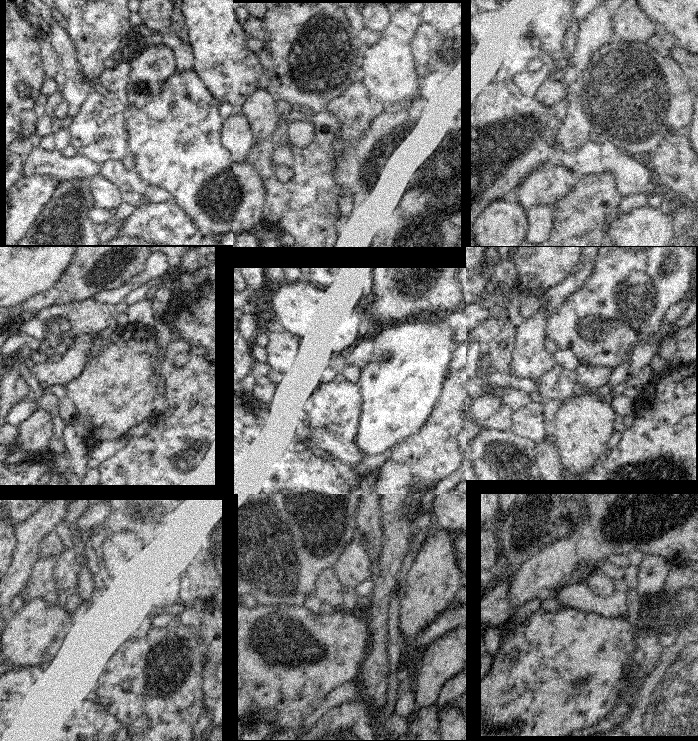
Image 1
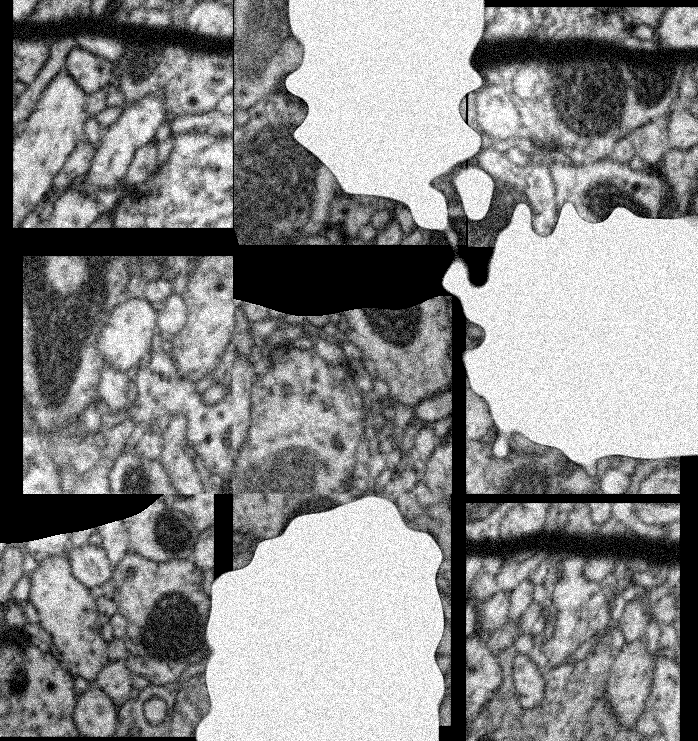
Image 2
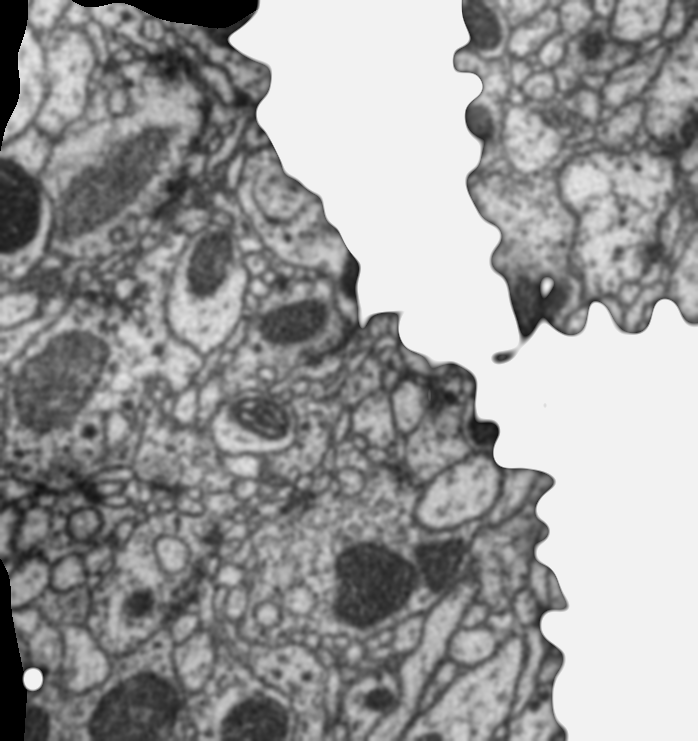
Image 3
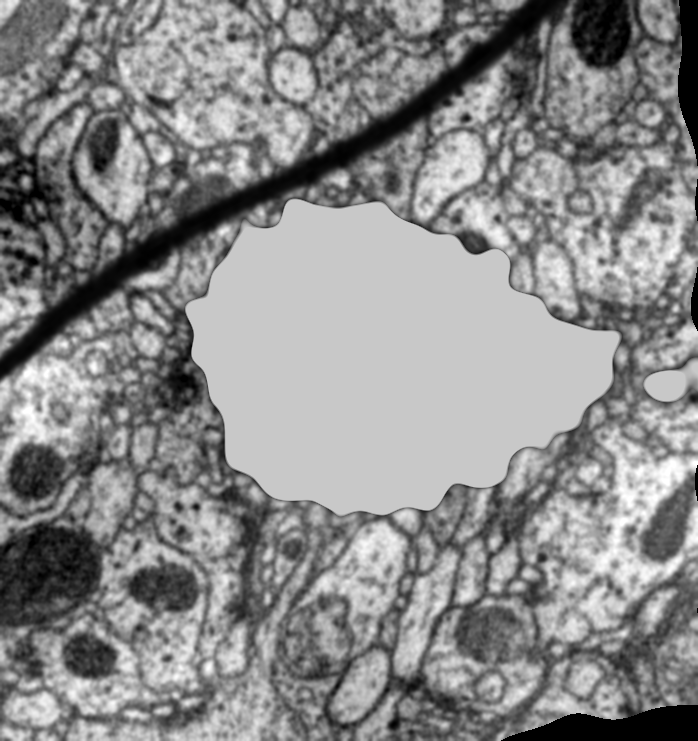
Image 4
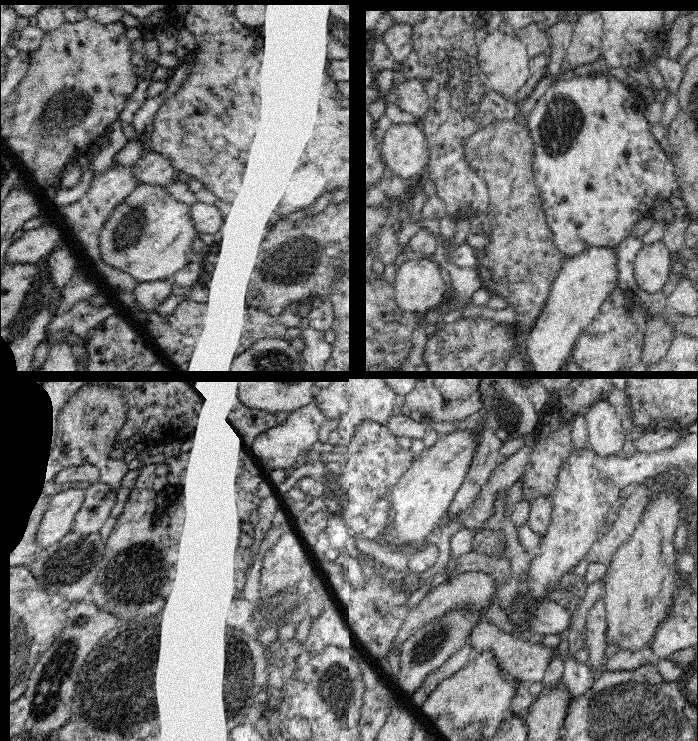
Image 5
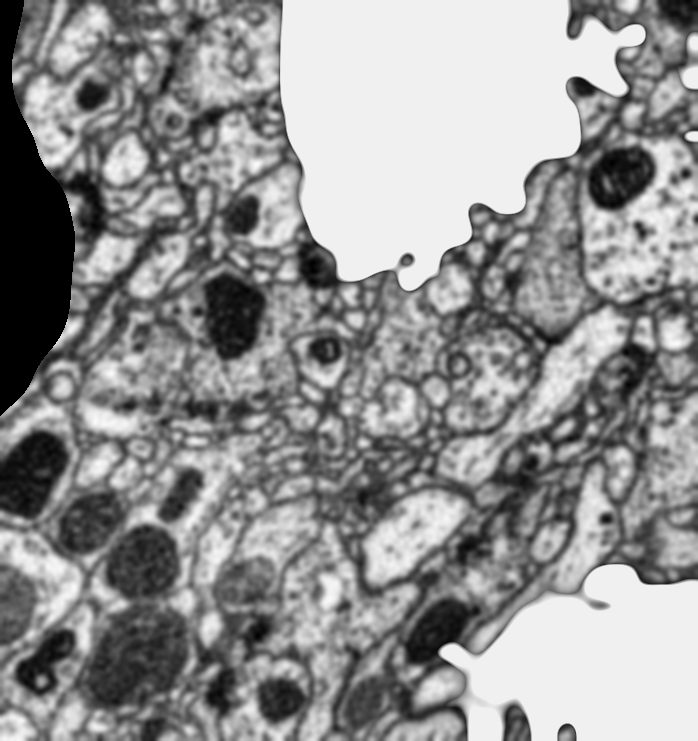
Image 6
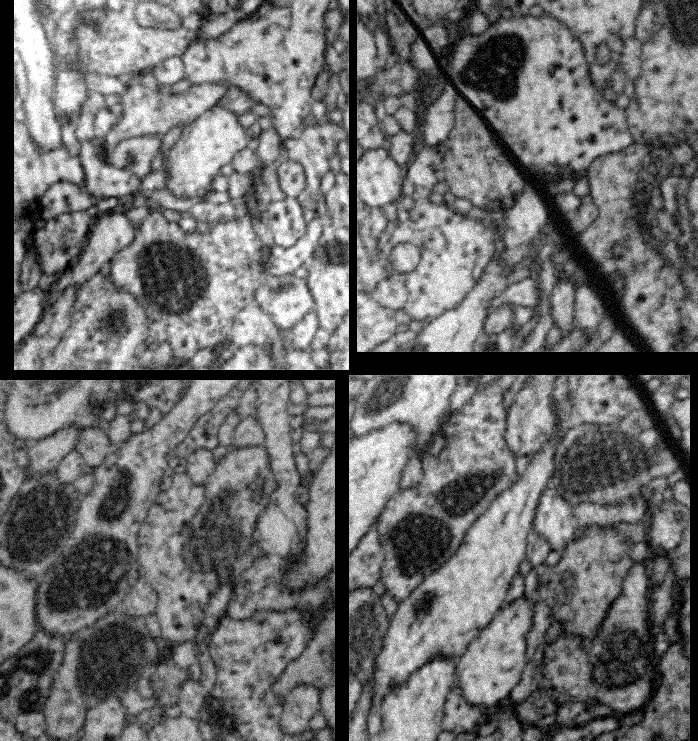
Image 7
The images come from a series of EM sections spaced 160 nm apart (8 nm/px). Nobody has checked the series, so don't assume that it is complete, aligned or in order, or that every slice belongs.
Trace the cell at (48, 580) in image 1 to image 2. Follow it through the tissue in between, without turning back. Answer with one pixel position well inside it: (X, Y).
(572, 721)

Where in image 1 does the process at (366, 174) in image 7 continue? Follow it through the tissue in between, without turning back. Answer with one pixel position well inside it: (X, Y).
(304, 309)

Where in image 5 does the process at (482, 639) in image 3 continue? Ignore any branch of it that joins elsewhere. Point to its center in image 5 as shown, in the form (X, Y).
(550, 618)

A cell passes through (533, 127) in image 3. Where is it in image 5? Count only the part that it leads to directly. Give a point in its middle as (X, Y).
(506, 64)

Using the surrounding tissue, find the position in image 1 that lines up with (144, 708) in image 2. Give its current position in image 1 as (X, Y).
(293, 129)

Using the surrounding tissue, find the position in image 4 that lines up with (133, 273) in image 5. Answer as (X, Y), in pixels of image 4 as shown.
(108, 196)

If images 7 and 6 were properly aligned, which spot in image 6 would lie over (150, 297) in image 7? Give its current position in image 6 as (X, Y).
(213, 324)

